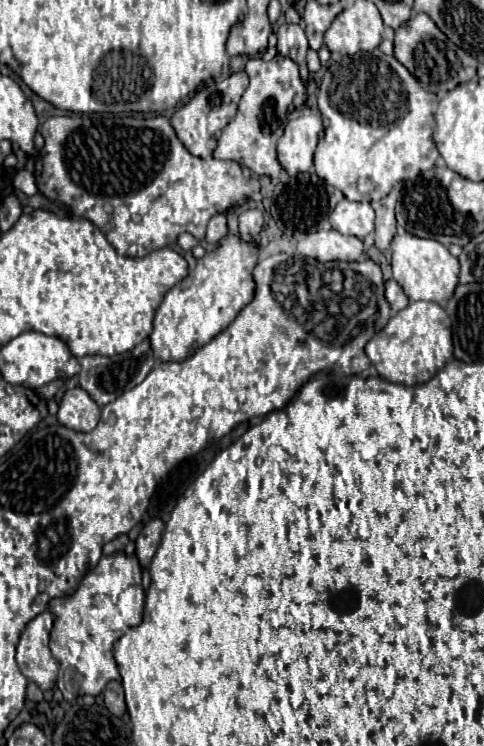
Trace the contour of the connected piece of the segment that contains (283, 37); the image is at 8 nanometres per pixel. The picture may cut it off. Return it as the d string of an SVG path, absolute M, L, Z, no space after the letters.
M280 24L276 30L278 36L278 52L282 56L292 58L298 64L300 77L306 82L310 76L308 66L306 66L306 50L308 50L308 40L298 24Z

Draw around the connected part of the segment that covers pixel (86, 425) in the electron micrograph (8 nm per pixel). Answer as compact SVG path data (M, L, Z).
M80 386L68 388L60 402L58 420L72 430L92 432L100 420L100 408Z

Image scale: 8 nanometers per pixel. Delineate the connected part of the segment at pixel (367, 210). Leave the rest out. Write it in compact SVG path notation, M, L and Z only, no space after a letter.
M342 200L330 214L330 226L340 234L364 238L374 230L374 210L370 204Z

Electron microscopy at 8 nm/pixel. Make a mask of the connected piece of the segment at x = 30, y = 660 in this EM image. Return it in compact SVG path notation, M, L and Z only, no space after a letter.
M50 610L38 614L32 622L28 622L16 646L16 662L20 672L42 690L50 690L58 676L58 662L52 658L48 648L54 620L56 616Z

